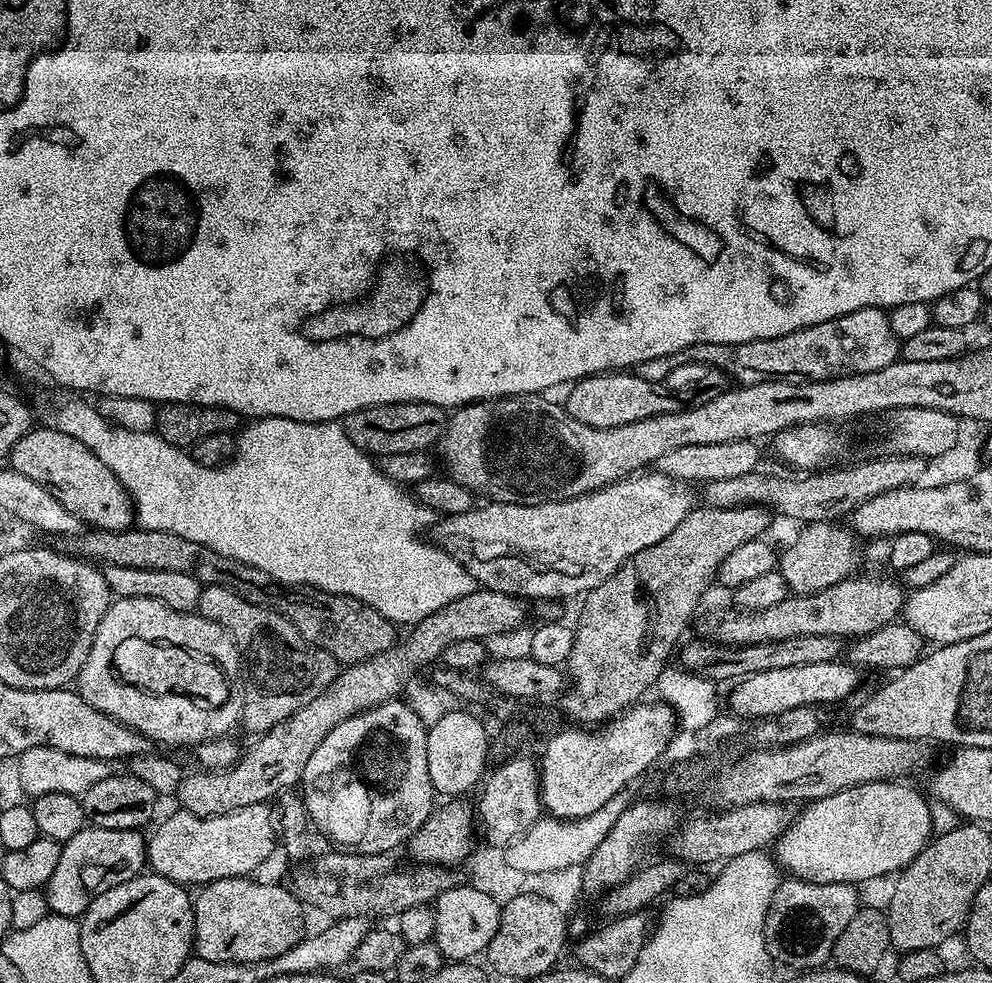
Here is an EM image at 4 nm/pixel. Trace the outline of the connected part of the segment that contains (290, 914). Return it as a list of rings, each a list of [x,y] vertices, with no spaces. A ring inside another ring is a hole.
[[[235,876],[205,884],[199,892],[200,897],[197,895],[194,900],[194,952],[199,959],[223,964],[253,964],[278,958],[278,954],[297,944],[305,931],[305,909],[294,894],[279,883],[259,884],[256,878]]]

